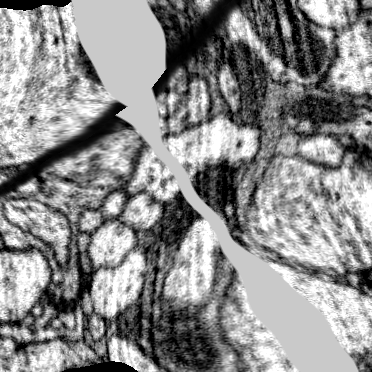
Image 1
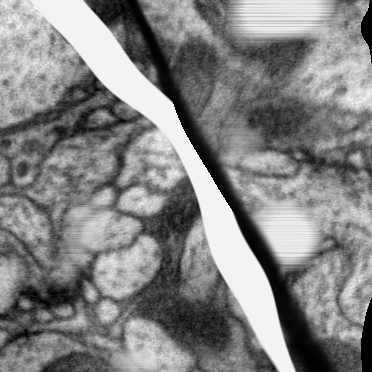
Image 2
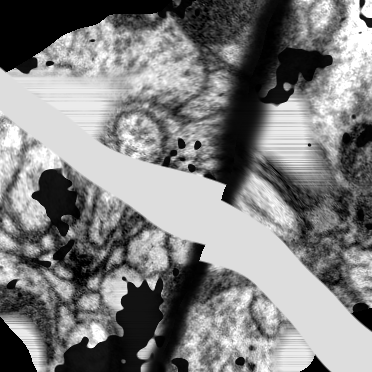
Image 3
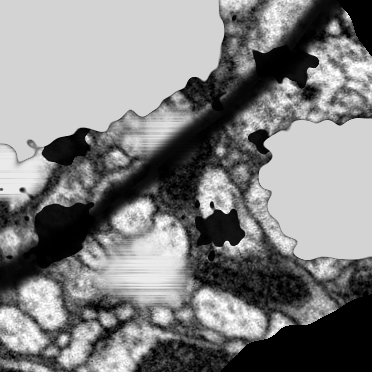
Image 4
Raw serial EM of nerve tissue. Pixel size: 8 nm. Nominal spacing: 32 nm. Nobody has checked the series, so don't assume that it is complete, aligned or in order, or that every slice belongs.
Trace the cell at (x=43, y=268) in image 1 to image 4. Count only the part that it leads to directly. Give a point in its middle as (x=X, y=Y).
(x=41, y=299)

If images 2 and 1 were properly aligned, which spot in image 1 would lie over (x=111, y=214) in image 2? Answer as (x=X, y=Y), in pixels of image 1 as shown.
(x=117, y=224)

